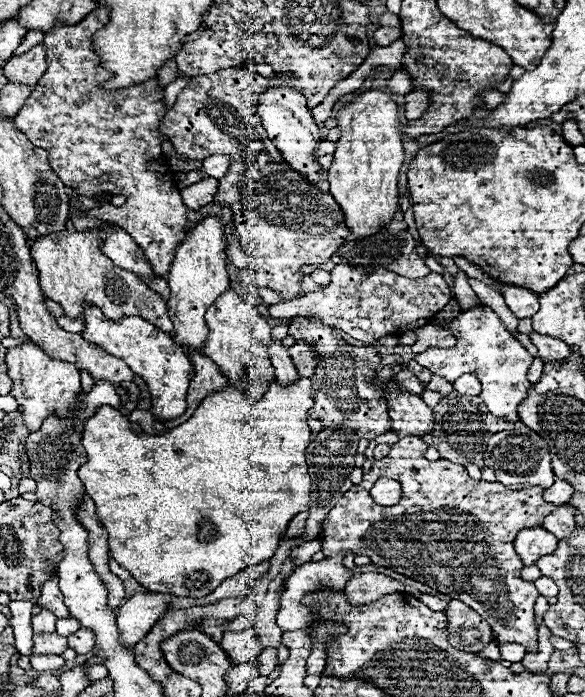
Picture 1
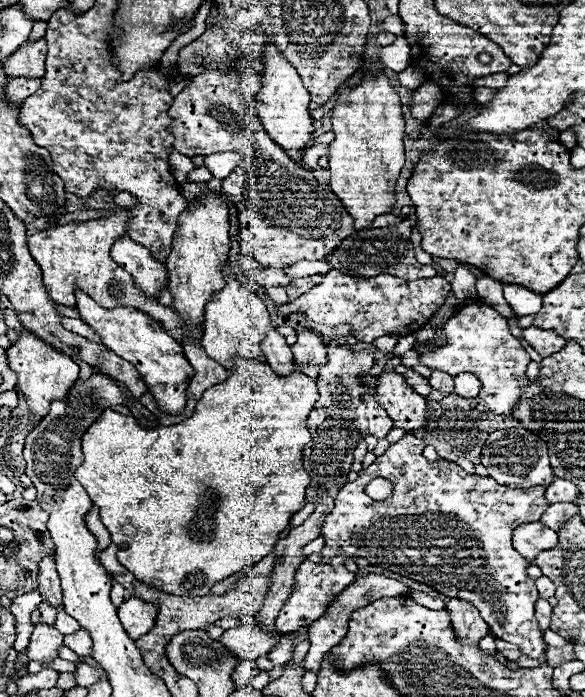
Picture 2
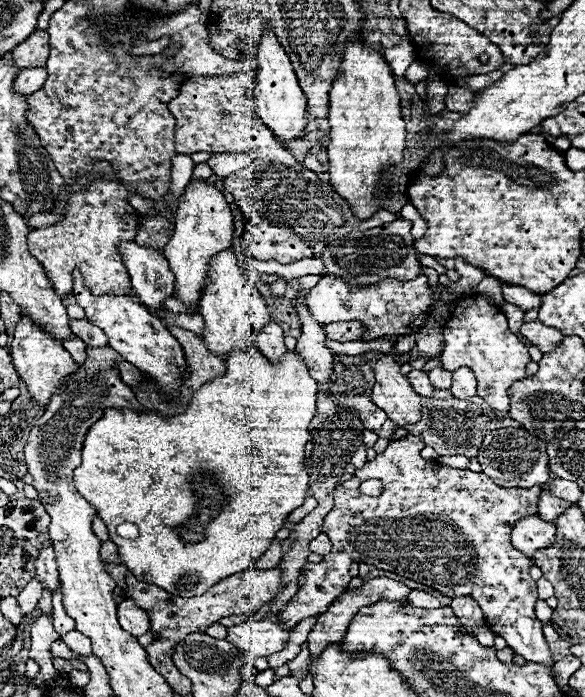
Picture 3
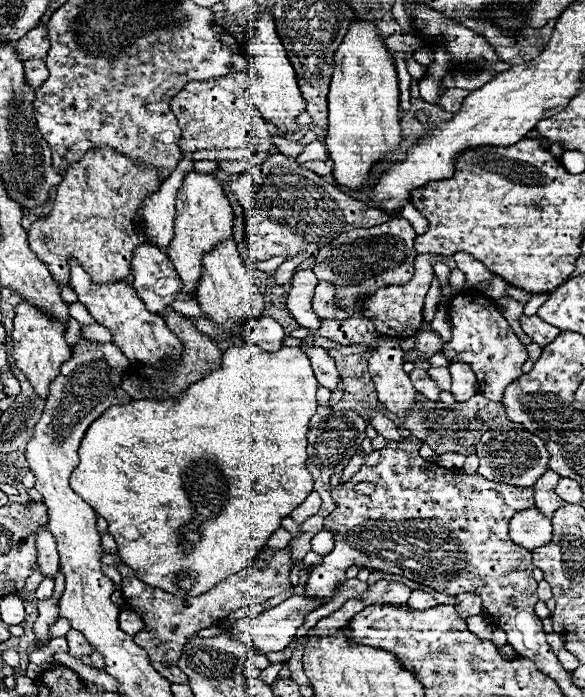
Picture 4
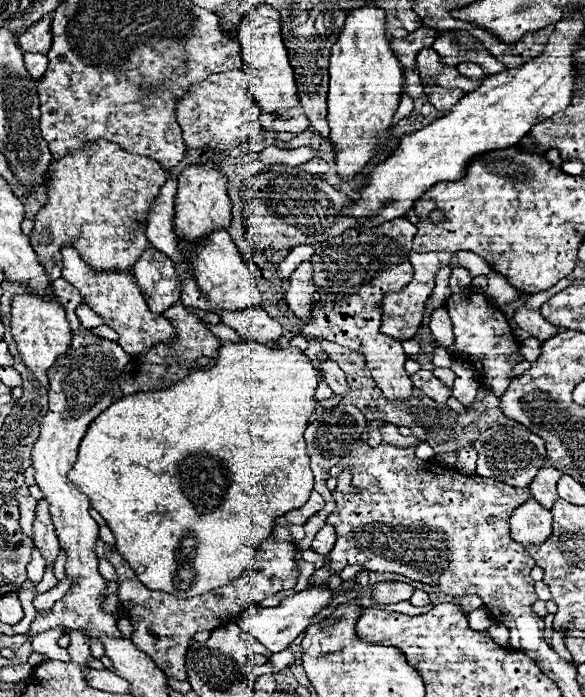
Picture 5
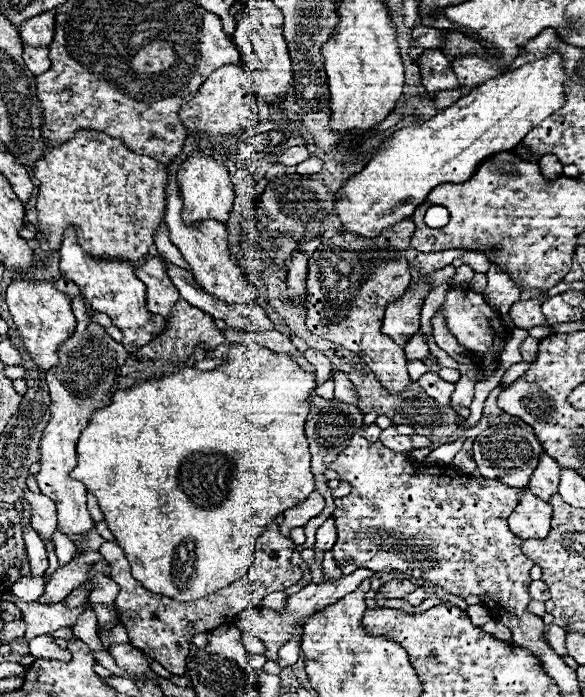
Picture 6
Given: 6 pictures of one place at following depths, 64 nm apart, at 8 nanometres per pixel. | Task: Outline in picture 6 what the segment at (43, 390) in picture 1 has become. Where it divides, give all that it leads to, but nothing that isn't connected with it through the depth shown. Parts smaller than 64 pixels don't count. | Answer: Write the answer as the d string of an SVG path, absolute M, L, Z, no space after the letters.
M18 276L6 290L6 302L12 312L12 320L18 328L18 336L30 356L30 360L40 370L50 370L58 362L58 348L72 336L76 328L76 318L70 308L70 300L66 294L54 288L54 282L30 280L26 276Z

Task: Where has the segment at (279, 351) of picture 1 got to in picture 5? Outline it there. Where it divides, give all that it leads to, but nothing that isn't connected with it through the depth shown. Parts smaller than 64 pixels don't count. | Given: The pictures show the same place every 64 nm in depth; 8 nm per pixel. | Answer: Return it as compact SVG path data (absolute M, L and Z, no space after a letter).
M240 310L240 312L226 312L226 314L220 314L220 320L234 328L240 336L248 338L248 340L254 340L254 342L260 342L268 348L276 348L276 342L278 338L282 336L282 326L270 318L264 310Z

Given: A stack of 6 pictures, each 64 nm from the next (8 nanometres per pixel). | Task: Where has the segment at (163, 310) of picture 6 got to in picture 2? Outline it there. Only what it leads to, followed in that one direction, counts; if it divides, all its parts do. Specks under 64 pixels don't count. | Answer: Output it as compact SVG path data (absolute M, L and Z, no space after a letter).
M128 236L118 238L110 248L112 260L128 270L140 290L146 290L148 296L158 296L158 292L168 284L168 270L164 264L156 262L148 248L132 242Z

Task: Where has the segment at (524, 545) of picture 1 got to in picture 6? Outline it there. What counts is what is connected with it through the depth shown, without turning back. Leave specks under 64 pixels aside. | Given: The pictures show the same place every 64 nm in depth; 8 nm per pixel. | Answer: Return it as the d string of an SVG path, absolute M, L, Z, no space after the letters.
M526 488L516 510L510 514L508 524L522 540L544 540L550 532L550 518L552 506L548 502L540 502L540 498Z

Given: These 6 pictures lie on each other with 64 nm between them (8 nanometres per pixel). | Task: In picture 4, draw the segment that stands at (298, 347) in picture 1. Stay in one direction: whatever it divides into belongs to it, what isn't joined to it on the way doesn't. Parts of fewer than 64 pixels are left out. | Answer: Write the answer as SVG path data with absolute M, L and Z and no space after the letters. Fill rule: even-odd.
M302 270L292 276L292 286L288 292L288 310L296 318L296 322L310 332L316 332L320 328L320 320L316 318L310 300L312 300L312 290L316 288L318 278L314 276L312 270ZM308 334L306 338L302 338L302 350L310 358L310 366L314 370L314 376L316 376L318 384L334 390L340 382L340 374L334 366L334 358L328 356L328 352L324 348L314 346L316 338L318 336L314 336L314 334Z

